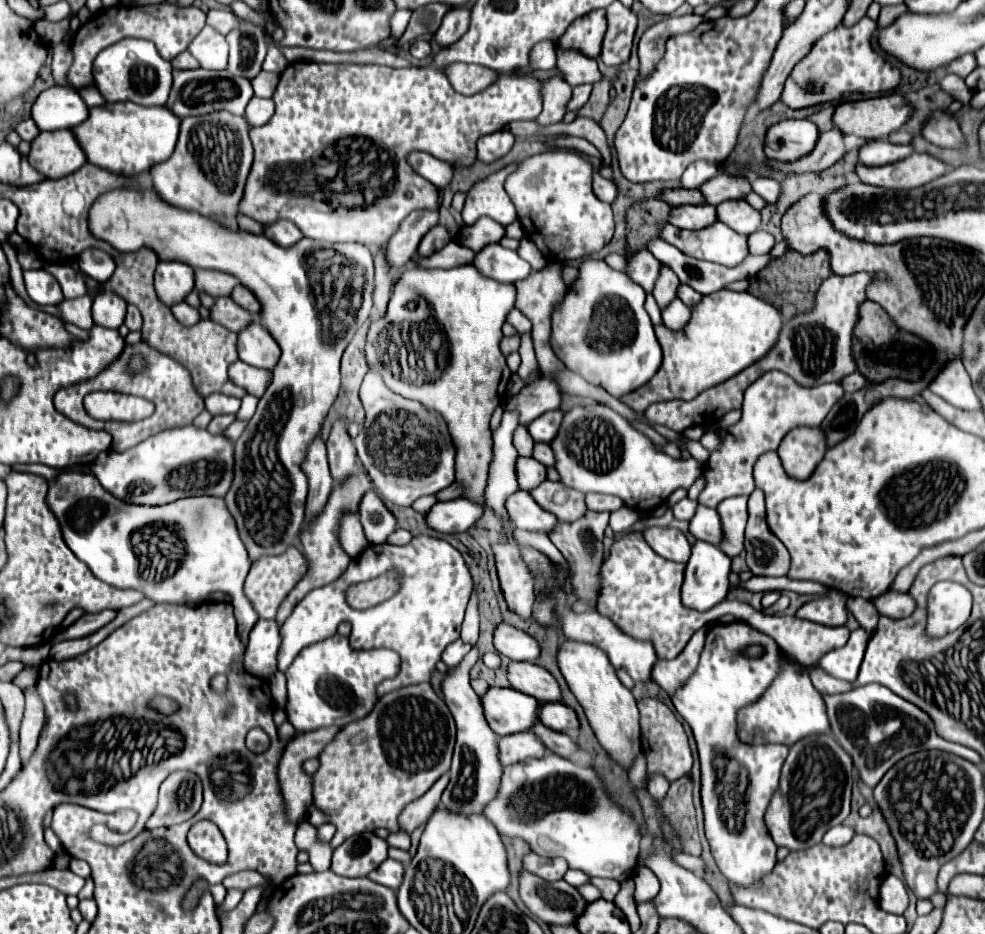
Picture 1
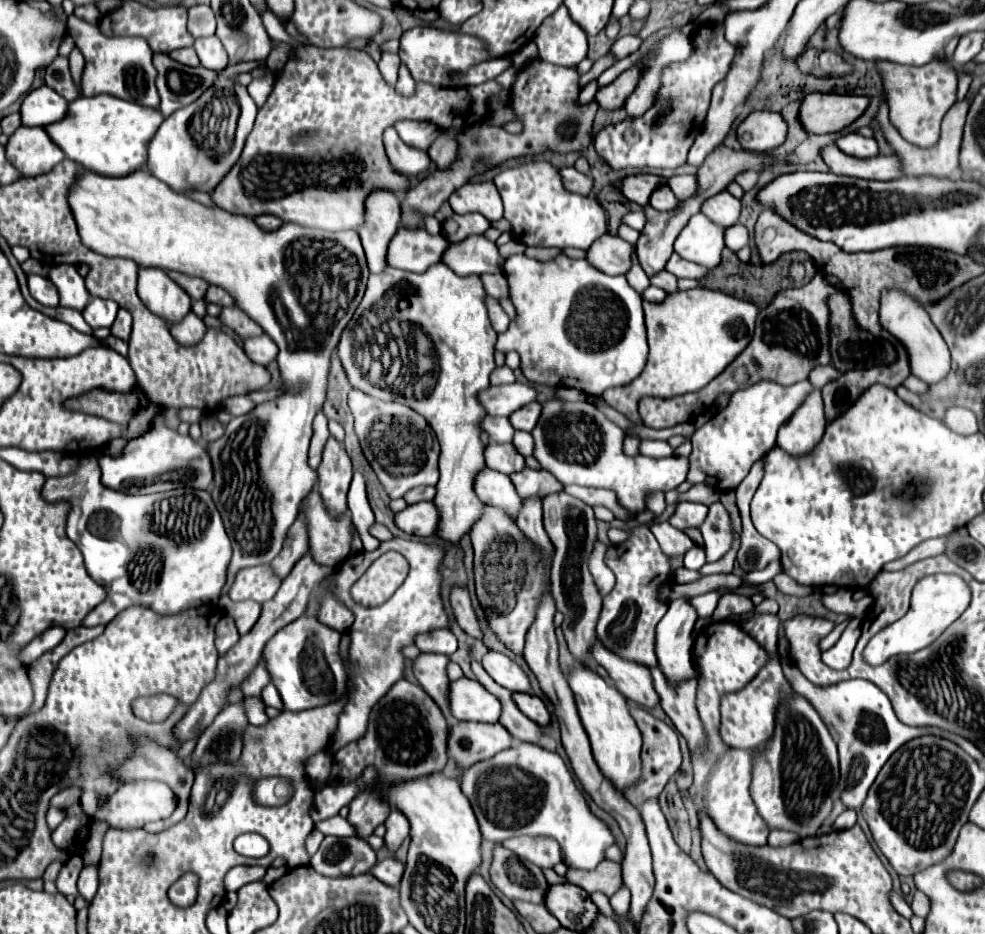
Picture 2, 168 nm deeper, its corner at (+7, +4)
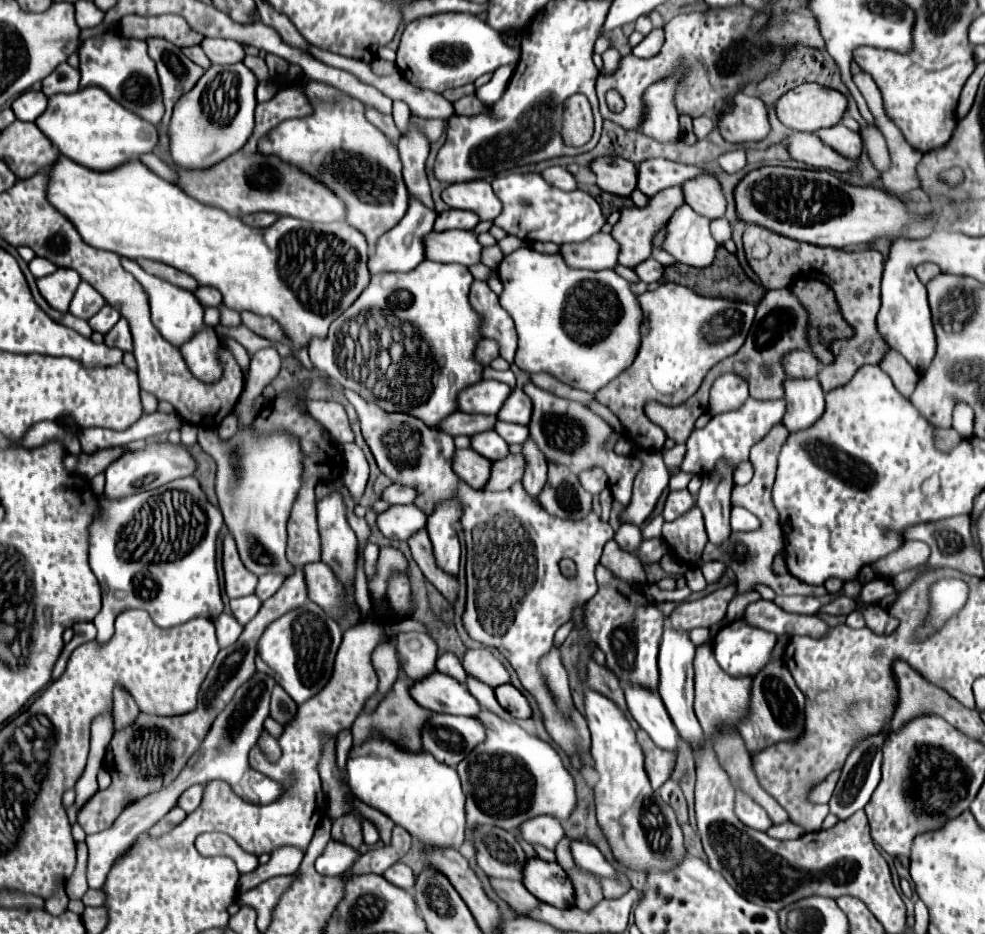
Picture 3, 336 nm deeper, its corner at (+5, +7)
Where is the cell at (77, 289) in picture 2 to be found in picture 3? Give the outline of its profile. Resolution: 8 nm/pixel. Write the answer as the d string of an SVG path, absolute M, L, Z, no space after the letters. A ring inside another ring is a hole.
M82 281L74 299L72 299L72 303L70 303L70 313L74 317L80 317L80 319L88 321L90 317L94 317L102 309L102 305L106 305L104 297L92 285Z

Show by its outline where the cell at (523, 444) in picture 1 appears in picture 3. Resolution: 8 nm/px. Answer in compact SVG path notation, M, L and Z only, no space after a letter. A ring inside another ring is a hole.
M454 411L450 413L450 417L444 417L438 423L438 431L444 431L452 437L456 435L474 435L474 433L482 433L482 431L490 431L494 425L496 417L486 417L486 415L470 415L470 413L462 413L462 411Z

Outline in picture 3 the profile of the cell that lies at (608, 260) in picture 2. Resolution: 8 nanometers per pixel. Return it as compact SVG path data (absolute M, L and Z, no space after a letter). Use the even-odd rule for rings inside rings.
M596 233L584 243L560 245L560 255L574 269L612 269L618 263L618 243L606 233Z

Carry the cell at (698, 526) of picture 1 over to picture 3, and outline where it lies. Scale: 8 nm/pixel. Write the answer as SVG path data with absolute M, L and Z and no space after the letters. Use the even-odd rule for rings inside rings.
M680 489L680 491L670 491L670 495L668 495L668 499L666 499L666 505L664 505L664 511L662 511L662 515L664 515L664 519L666 521L674 521L674 519L678 519L682 513L686 513L686 511L690 511L692 507L694 507L694 497L690 495L690 491L688 489Z

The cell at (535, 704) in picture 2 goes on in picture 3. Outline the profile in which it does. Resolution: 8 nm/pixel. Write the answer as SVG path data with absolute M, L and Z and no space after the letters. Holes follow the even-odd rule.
M510 683L494 687L496 701L514 717L514 719L530 719L530 705L526 697Z

